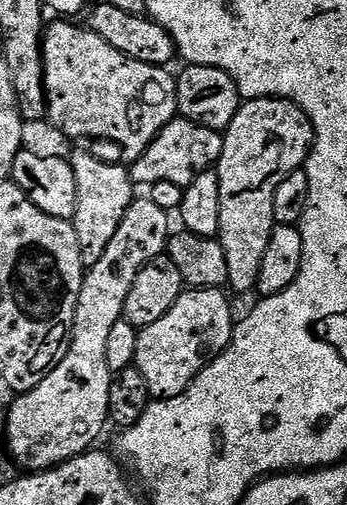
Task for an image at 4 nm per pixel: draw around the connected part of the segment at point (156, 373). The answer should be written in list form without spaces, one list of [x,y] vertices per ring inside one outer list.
[[[186,288],[175,307],[137,335],[135,367],[147,379],[150,398],[166,401],[179,397],[233,340],[235,316],[221,289]]]

